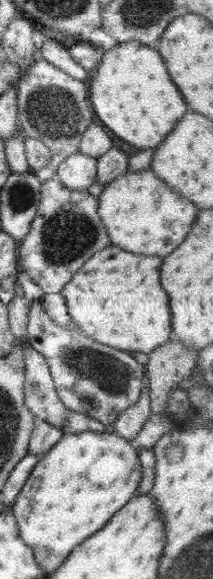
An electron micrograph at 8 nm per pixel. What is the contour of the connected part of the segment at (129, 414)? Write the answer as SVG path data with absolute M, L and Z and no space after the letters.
M144 370L142 377L143 390L140 399L134 405L125 409L113 423L115 433L128 441L135 439L151 413L149 389L147 389L149 381L145 376L146 374L147 371Z

